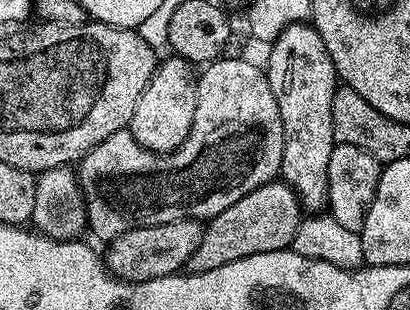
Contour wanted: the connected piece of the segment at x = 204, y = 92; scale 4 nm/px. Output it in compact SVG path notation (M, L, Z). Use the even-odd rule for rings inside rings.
M222 57L220 59L215 59L202 70L205 72L200 72L197 80L195 121L191 121L191 133L187 133L187 141L183 141L183 145L179 145L179 149L163 152L152 151L143 145L139 145L139 141L135 141L133 134L126 129L119 133L111 133L111 137L107 137L107 141L95 145L95 149L91 149L87 154L81 156L79 160L79 166L81 166L81 171L79 170L79 182L81 185L81 194L85 196L87 227L90 232L94 231L102 241L108 241L115 237L119 237L125 231L130 231L136 227L159 225L167 221L179 221L180 219L187 218L198 221L211 220L219 213L223 213L223 209L235 205L235 201L239 201L239 197L247 197L247 193L259 189L261 185L274 182L274 180L280 176L285 134L283 133L283 121L279 117L279 105L275 101L275 93L271 93L269 76L262 68L260 71L255 64L248 63L245 59L229 58L230 57Z

